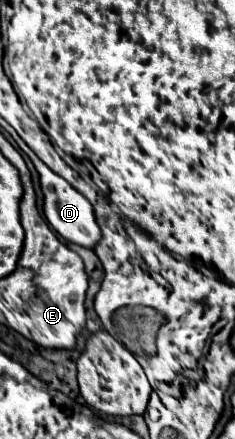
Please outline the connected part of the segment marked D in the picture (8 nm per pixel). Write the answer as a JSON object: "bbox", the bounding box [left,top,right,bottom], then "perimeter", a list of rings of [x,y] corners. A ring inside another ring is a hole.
{"bbox":[34,160,100,248],"perimeter":[[[40,160],[40,166],[34,166],[34,168],[40,174],[40,186],[44,192],[44,216],[50,228],[54,228],[56,234],[62,236],[66,242],[74,242],[84,248],[94,248],[100,238],[100,228],[94,218],[94,210],[90,202],[78,190],[74,190],[64,178],[54,174],[42,160]]]}

